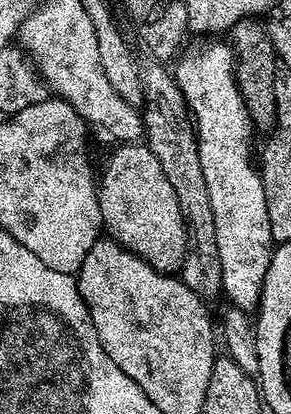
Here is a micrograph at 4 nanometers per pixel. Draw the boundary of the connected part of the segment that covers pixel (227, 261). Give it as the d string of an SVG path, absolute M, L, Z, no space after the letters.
M210 41L199 53L181 54L175 60L174 76L178 89L184 94L188 110L194 120L198 156L206 179L207 192L210 195L210 206L214 215L214 229L217 230L218 256L221 258L223 298L231 306L252 313L260 306L260 294L266 277L266 269L270 269L274 240L270 229L270 213L266 209L266 189L261 172L252 168L252 139L254 134L252 119L248 115L246 105L238 93L236 84L236 65L234 51L227 42Z

